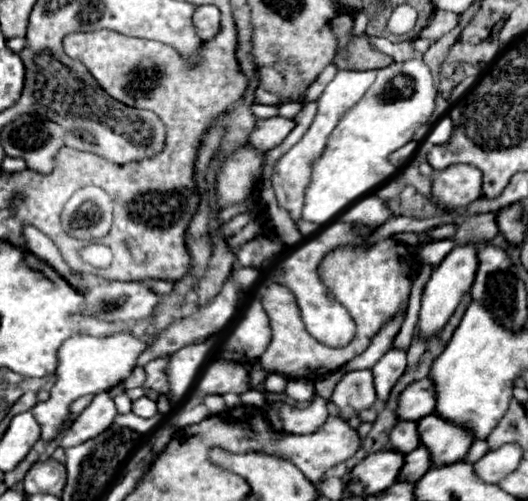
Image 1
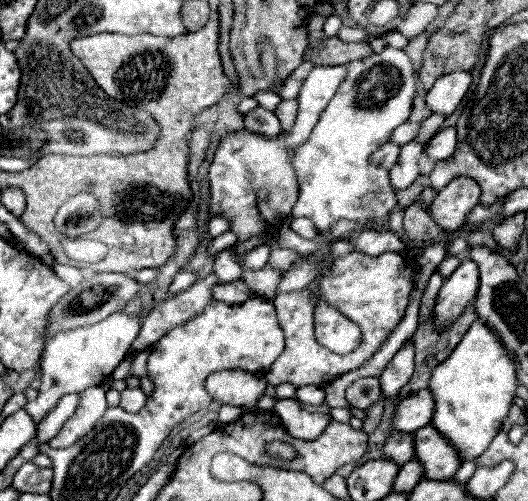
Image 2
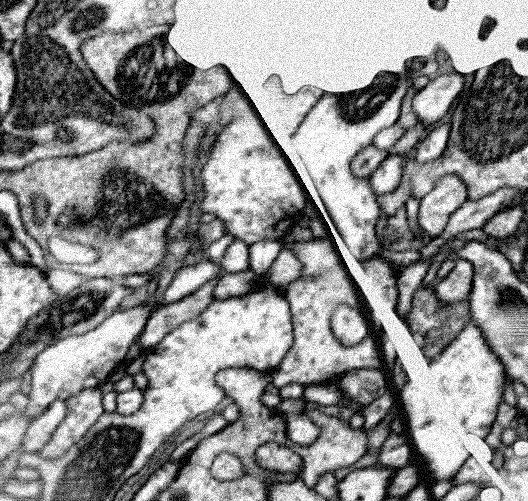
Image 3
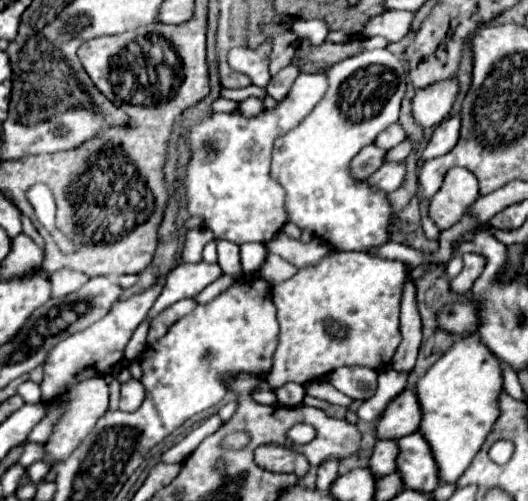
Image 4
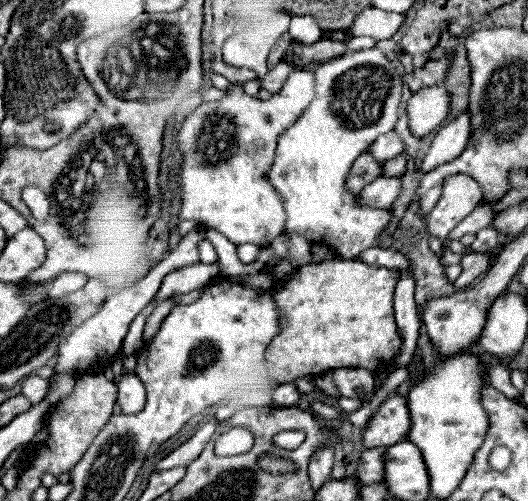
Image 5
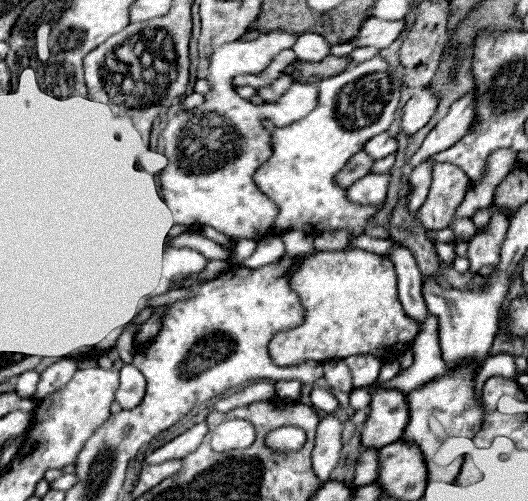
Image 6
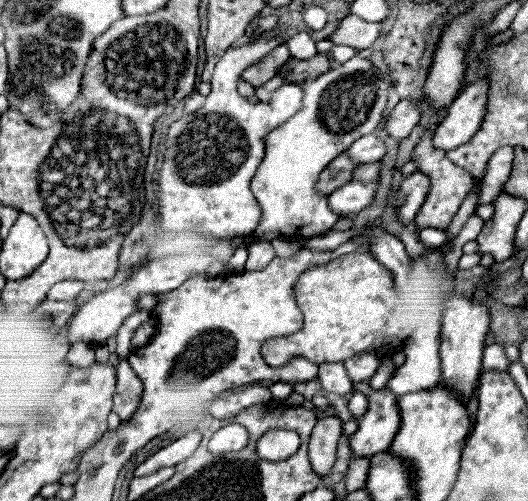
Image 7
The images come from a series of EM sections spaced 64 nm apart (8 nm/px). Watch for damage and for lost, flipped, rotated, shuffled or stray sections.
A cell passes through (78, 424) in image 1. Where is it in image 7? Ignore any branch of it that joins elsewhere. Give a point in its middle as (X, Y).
(57, 431)

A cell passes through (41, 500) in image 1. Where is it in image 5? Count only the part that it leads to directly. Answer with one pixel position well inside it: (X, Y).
(60, 492)

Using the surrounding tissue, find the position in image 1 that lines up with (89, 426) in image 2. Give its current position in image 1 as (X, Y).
(100, 428)

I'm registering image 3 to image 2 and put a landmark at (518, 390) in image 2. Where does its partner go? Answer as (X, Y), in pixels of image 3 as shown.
(513, 391)

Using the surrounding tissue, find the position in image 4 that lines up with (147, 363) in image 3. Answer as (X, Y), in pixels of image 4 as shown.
(147, 360)

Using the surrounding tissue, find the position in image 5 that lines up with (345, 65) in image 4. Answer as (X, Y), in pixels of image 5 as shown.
(343, 62)

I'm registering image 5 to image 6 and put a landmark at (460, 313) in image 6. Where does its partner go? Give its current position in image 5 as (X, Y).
(448, 318)

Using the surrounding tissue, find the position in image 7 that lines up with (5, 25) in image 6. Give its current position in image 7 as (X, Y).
(5, 8)

